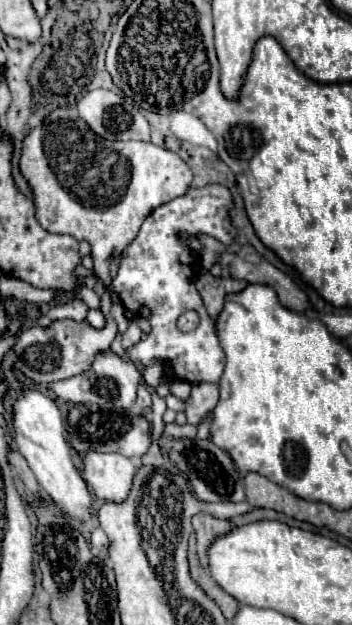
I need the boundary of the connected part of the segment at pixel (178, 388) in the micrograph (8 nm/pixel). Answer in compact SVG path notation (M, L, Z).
M183 380L171 382L171 394L173 396L177 396L177 398L189 398L189 392L191 392L191 384L189 382L183 382Z

